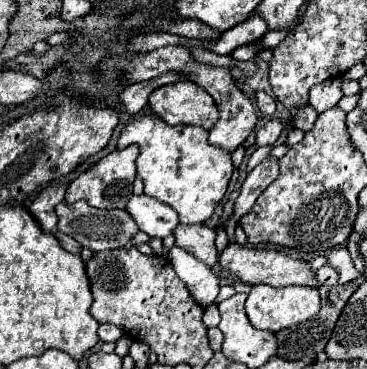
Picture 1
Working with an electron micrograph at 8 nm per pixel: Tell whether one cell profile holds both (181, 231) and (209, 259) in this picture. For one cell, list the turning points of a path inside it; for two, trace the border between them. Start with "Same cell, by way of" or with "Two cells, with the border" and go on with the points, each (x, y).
Same cell, by way of (198, 246)

